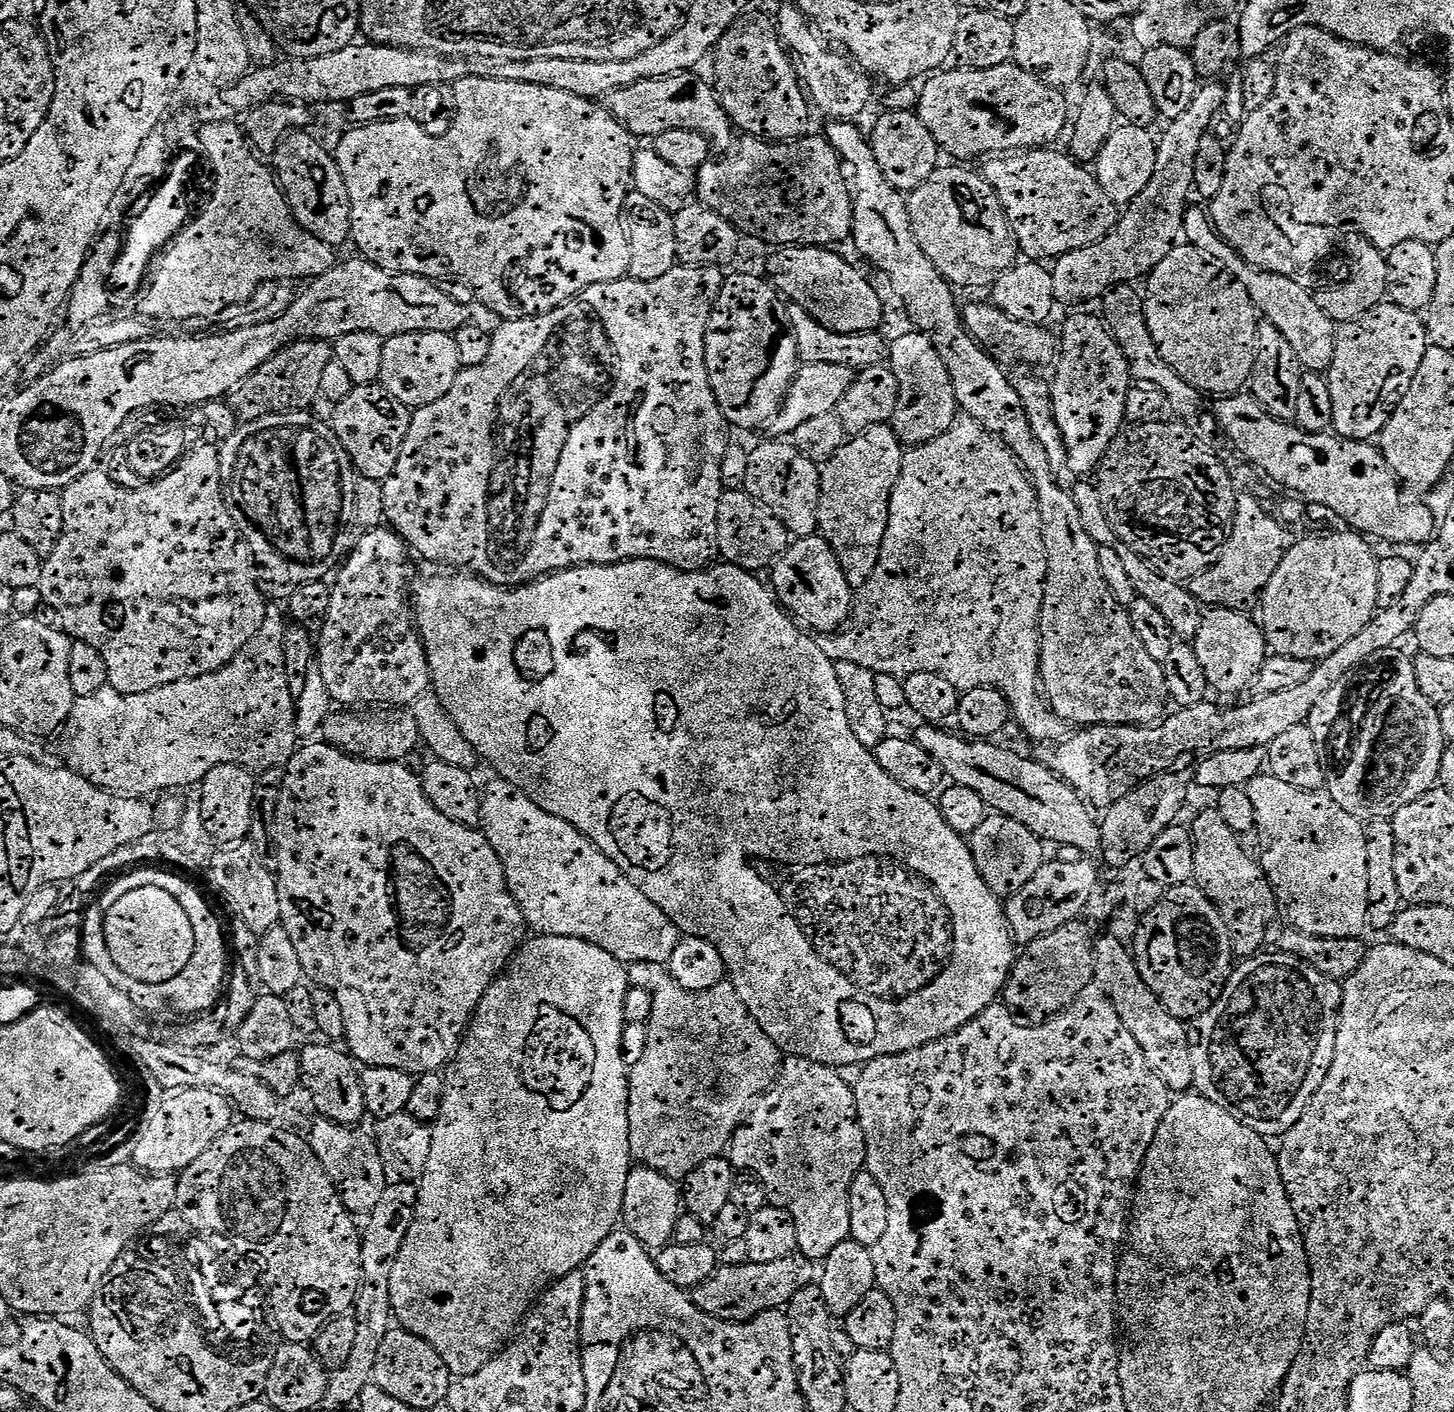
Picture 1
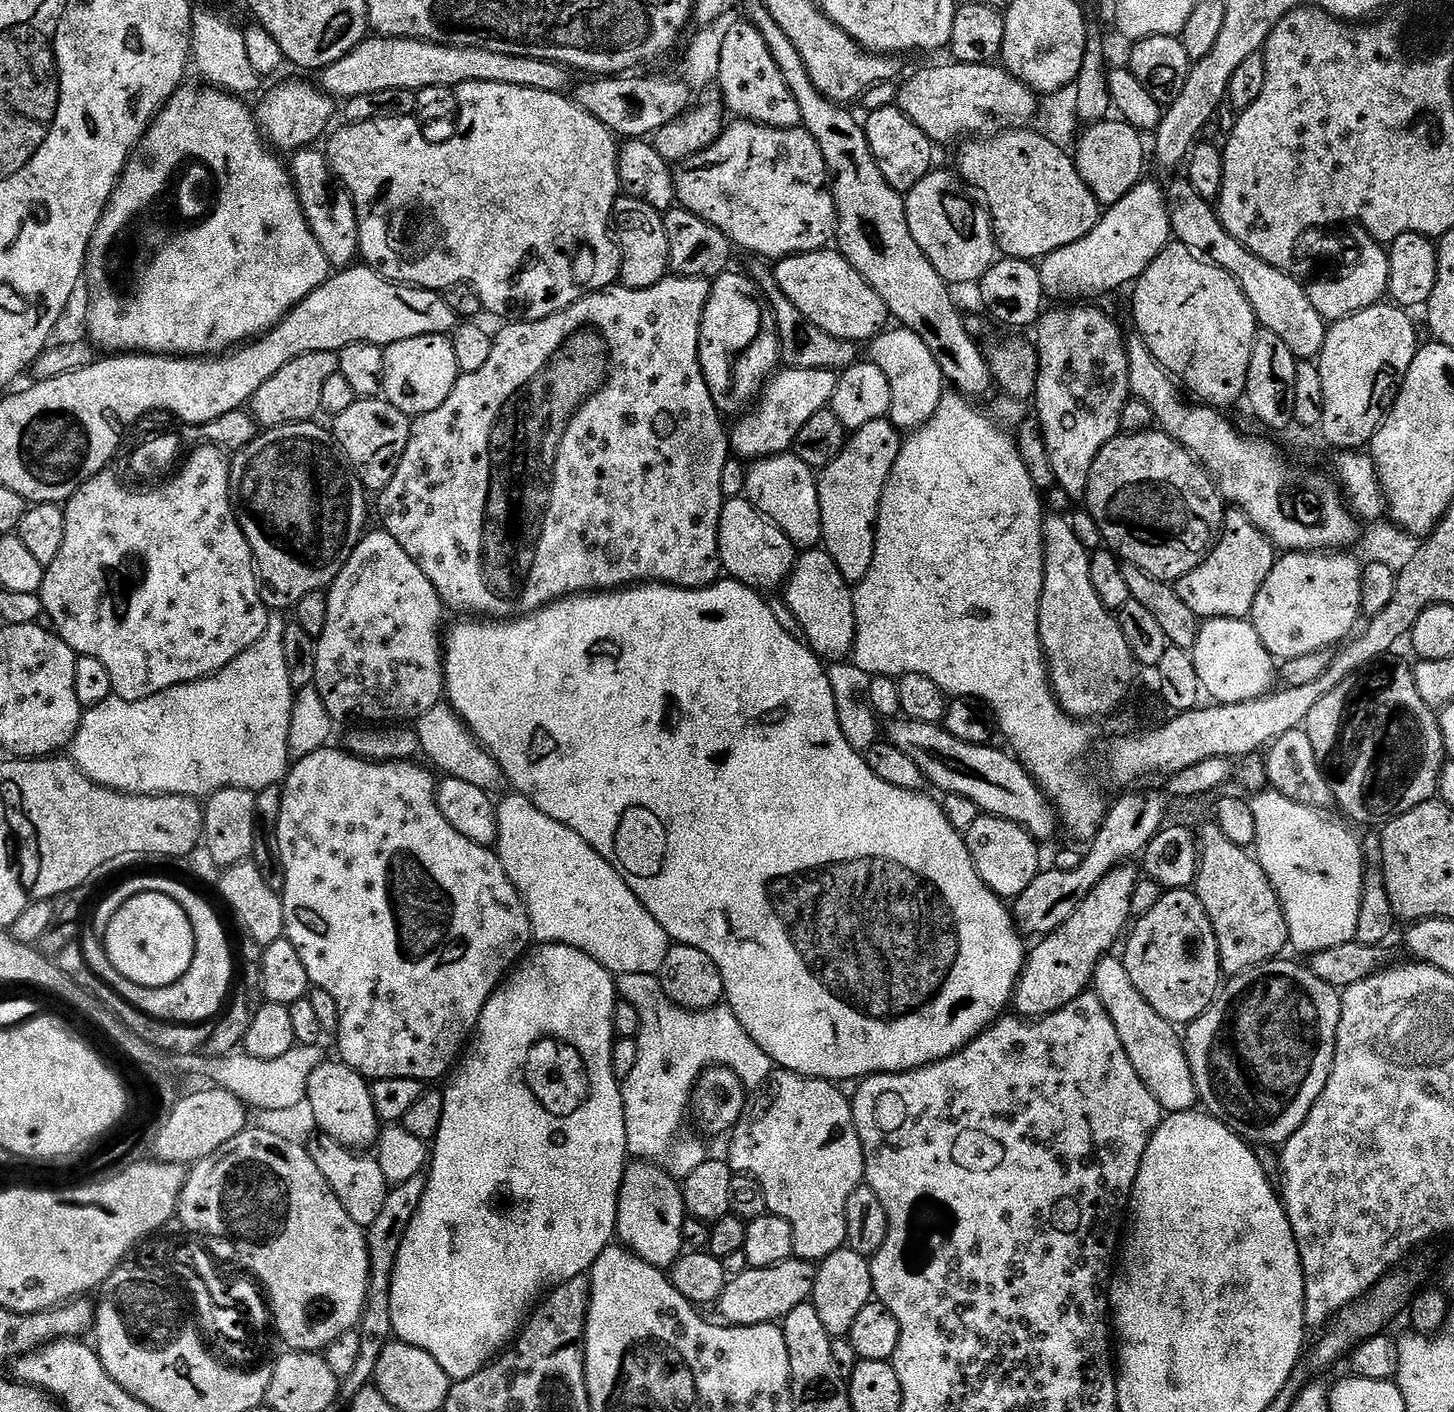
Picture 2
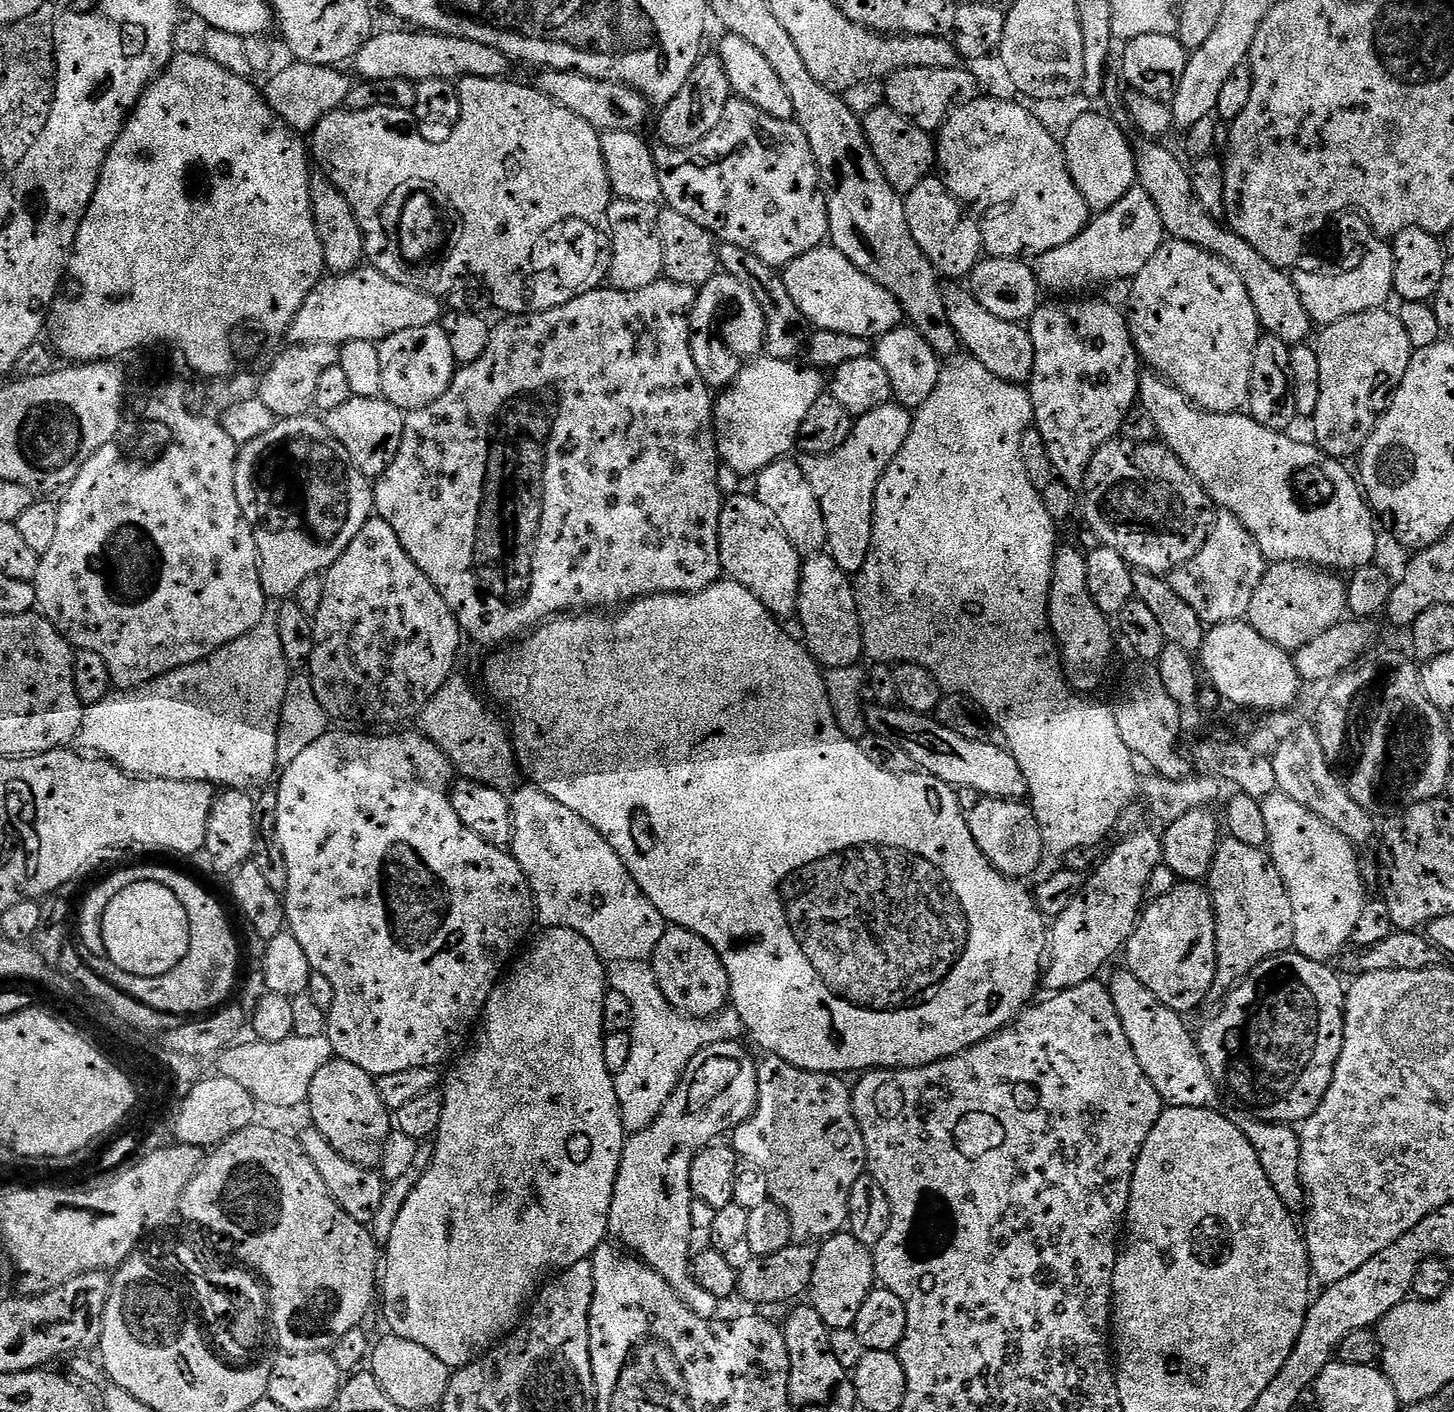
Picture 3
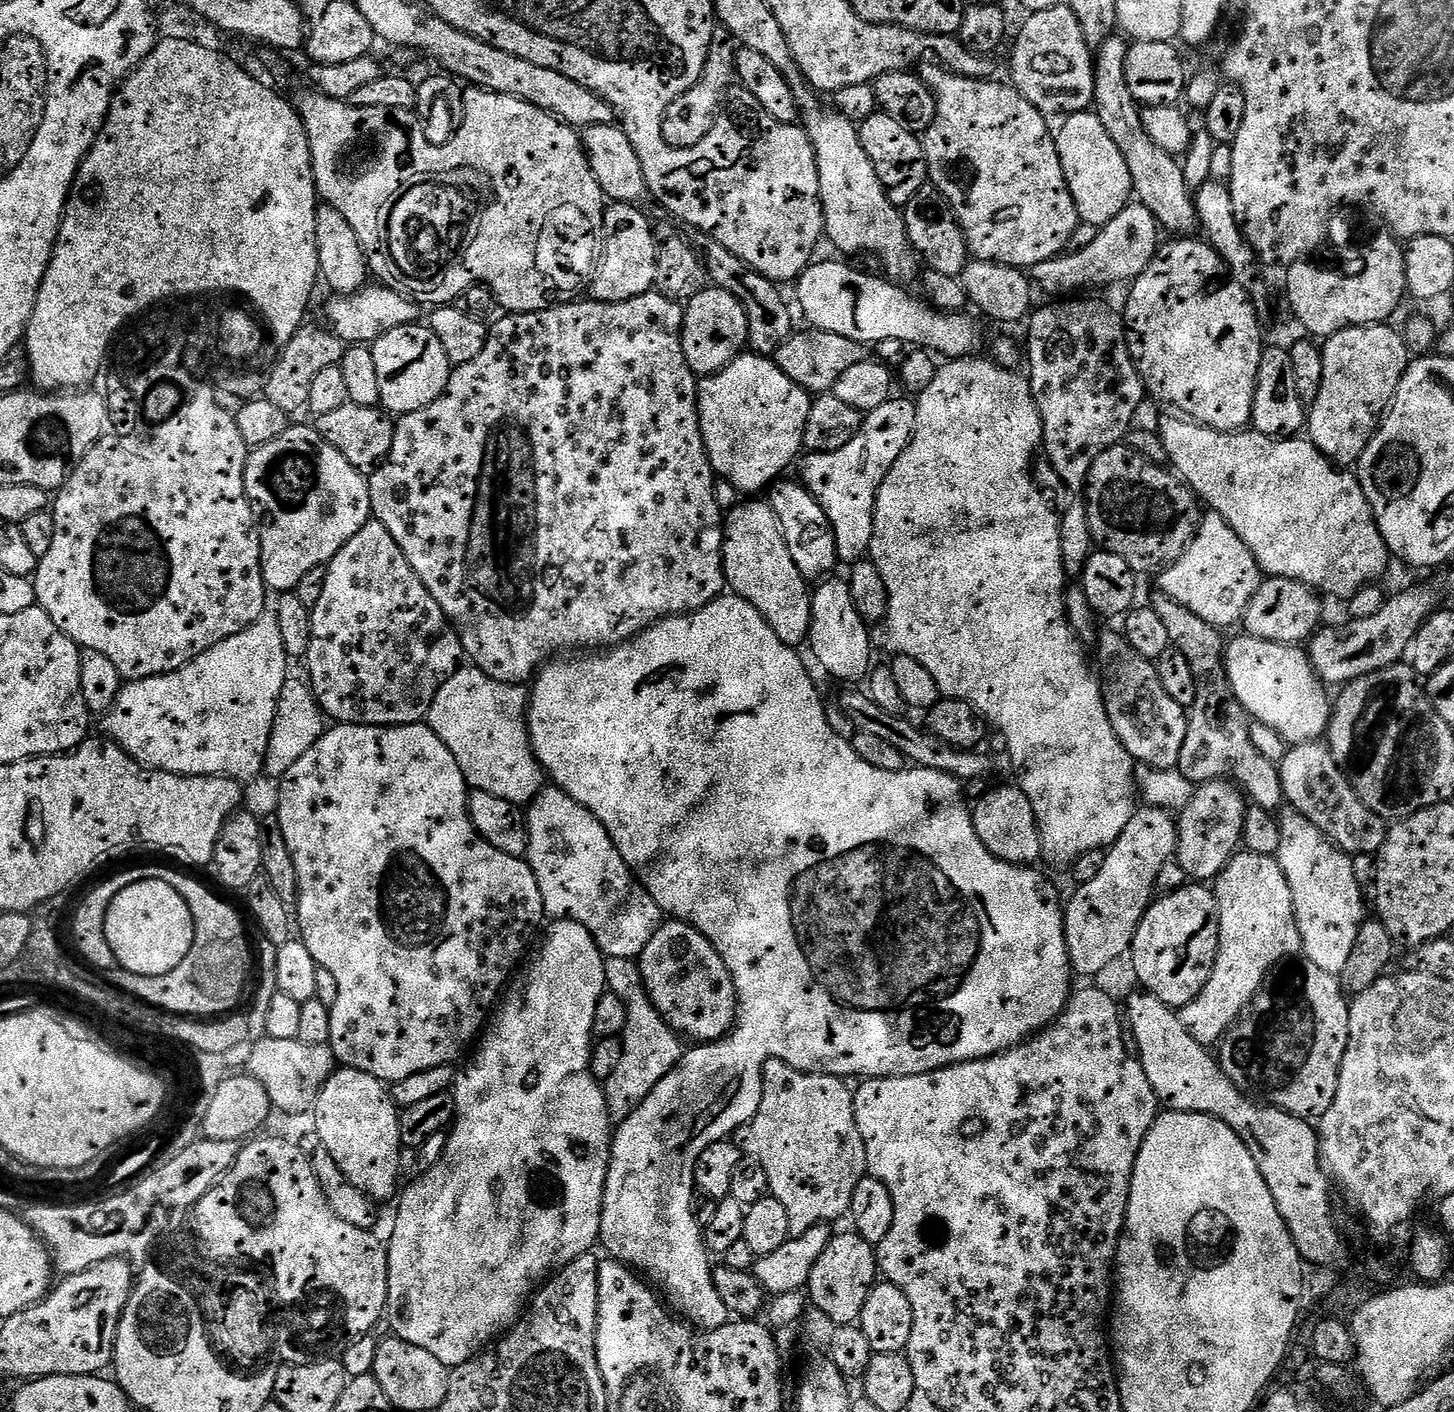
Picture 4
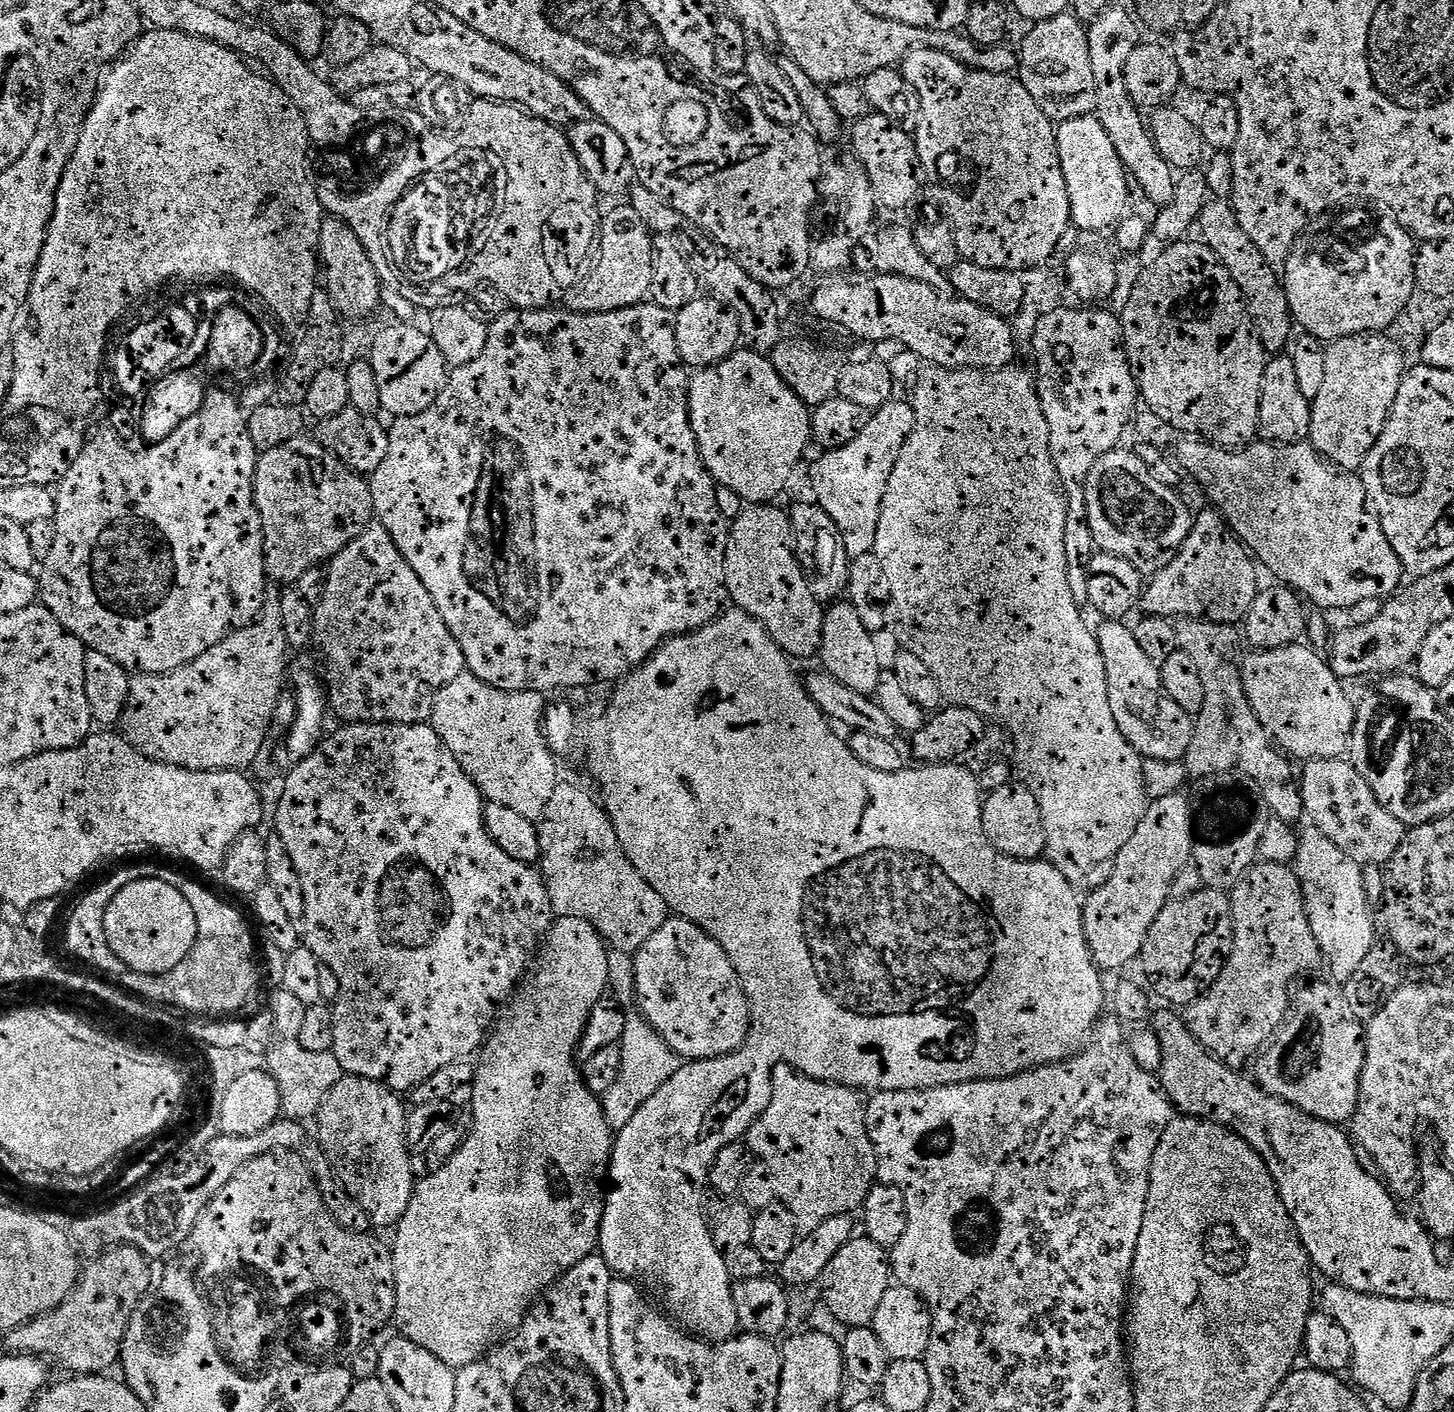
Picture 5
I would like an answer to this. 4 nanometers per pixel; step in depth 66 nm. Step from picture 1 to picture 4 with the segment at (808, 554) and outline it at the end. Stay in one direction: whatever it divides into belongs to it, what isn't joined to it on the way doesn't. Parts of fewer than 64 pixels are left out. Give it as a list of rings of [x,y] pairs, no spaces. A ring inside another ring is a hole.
[[[824,578],[811,589],[812,621],[808,631],[807,647],[812,647],[812,656],[836,680],[863,681],[870,671],[872,640],[868,628],[856,609],[852,588],[844,580]]]

